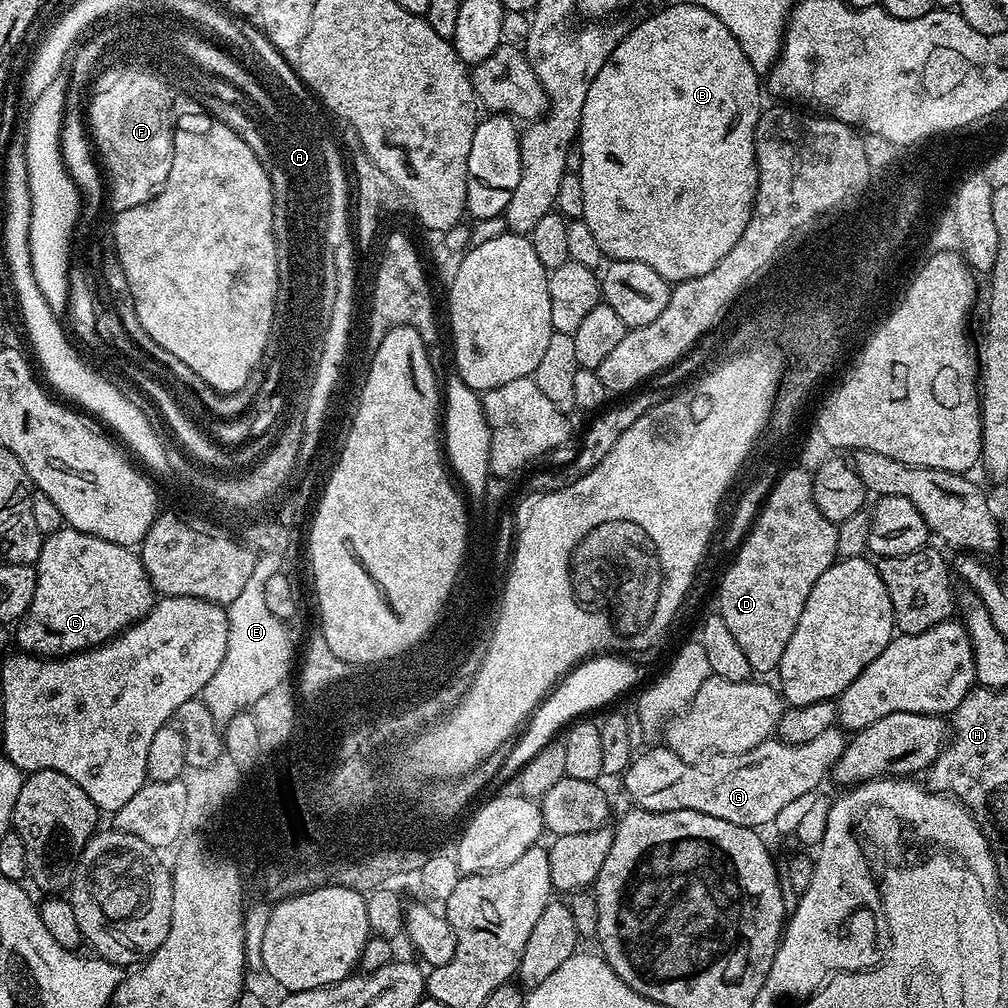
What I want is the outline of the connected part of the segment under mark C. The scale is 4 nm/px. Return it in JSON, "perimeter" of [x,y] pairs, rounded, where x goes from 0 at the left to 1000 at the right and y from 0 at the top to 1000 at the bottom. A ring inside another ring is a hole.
{"perimeter":[[[66,522],[43,533],[34,563],[34,597],[30,597],[30,605],[14,623],[14,635],[20,638],[23,646],[34,651],[59,653],[96,643],[125,626],[130,619],[136,619],[157,594],[147,567],[132,545],[105,538],[93,530],[81,530]]]}

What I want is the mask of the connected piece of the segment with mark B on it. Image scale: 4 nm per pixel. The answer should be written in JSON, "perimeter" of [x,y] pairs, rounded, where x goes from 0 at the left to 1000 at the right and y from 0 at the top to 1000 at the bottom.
{"perimeter":[[[689,2],[683,4],[667,4],[656,12],[640,18],[636,24],[624,27],[620,31],[617,42],[609,46],[605,58],[589,73],[589,81],[585,81],[585,89],[581,89],[581,105],[577,105],[577,117],[575,118],[575,133],[573,142],[577,151],[577,165],[573,172],[577,181],[577,200],[581,224],[585,224],[590,239],[595,245],[596,255],[604,259],[620,258],[621,260],[641,260],[649,272],[657,272],[657,276],[664,280],[674,280],[692,276],[724,248],[728,248],[728,240],[736,236],[736,228],[744,220],[746,201],[750,195],[752,185],[752,169],[750,168],[750,146],[748,145],[748,133],[752,125],[752,117],[756,110],[754,103],[754,87],[756,91],[755,72],[744,65],[744,58],[736,54],[736,46],[732,46],[732,38],[716,26],[716,22],[704,10],[692,6]]]}

